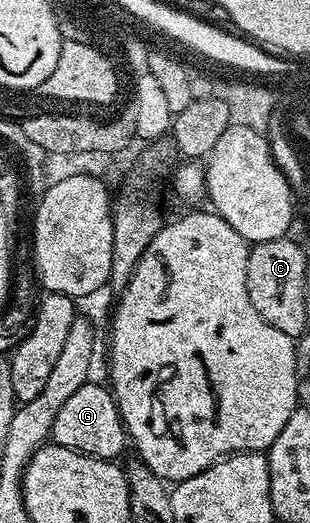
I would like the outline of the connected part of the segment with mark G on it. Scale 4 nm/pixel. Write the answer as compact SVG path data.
M96 381L84 383L79 389L75 389L75 393L71 393L71 397L67 397L63 405L59 405L51 439L67 449L93 455L96 459L120 460L120 455L125 451L125 443L127 447L127 432L112 390L108 386L100 387Z

